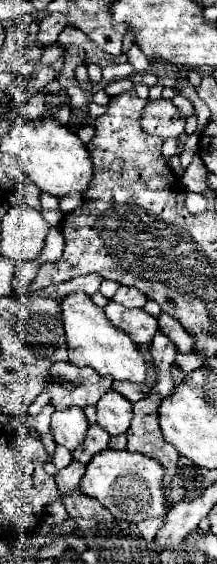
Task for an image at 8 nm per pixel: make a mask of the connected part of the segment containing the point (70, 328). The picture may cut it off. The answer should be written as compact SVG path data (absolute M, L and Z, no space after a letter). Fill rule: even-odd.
M76 292L62 300L62 324L66 332L68 356L70 362L76 366L92 366L102 376L112 376L114 380L130 380L130 382L144 382L148 364L140 352L140 348L128 338L128 334L116 330L104 316L104 310L96 306L88 294Z

